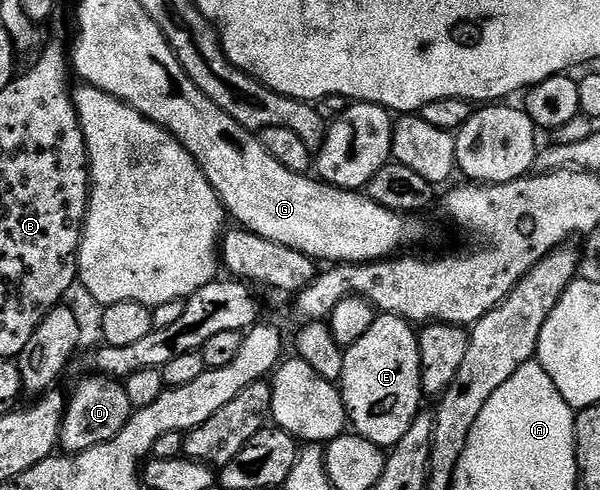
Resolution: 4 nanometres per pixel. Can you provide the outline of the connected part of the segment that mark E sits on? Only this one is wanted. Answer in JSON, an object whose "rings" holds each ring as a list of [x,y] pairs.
{"rings":[[[380,313],[374,323],[370,323],[370,331],[358,339],[358,343],[344,349],[344,366],[338,382],[347,409],[347,420],[357,434],[370,443],[379,445],[381,449],[391,450],[410,431],[416,414],[421,412],[422,390],[420,388],[420,339],[413,322],[402,319],[393,313]]]}

